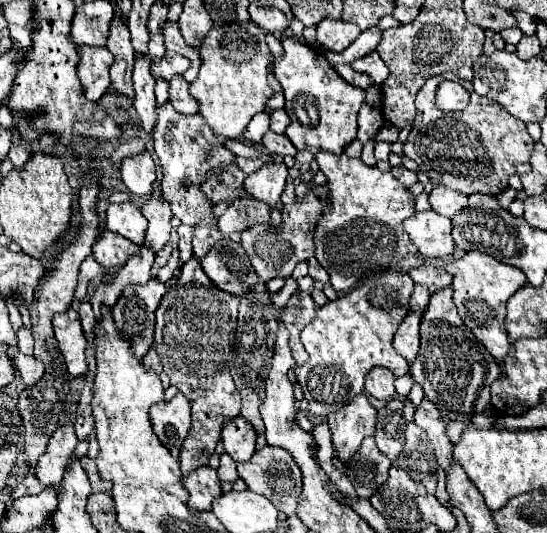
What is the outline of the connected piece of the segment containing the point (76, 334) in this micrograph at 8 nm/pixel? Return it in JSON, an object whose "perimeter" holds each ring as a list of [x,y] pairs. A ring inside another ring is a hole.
{"perimeter":[[[69,308],[63,314],[57,314],[53,318],[55,336],[59,342],[59,350],[63,352],[67,370],[73,378],[83,376],[87,372],[87,360],[85,360],[85,336],[79,322],[79,314],[75,308]]]}

